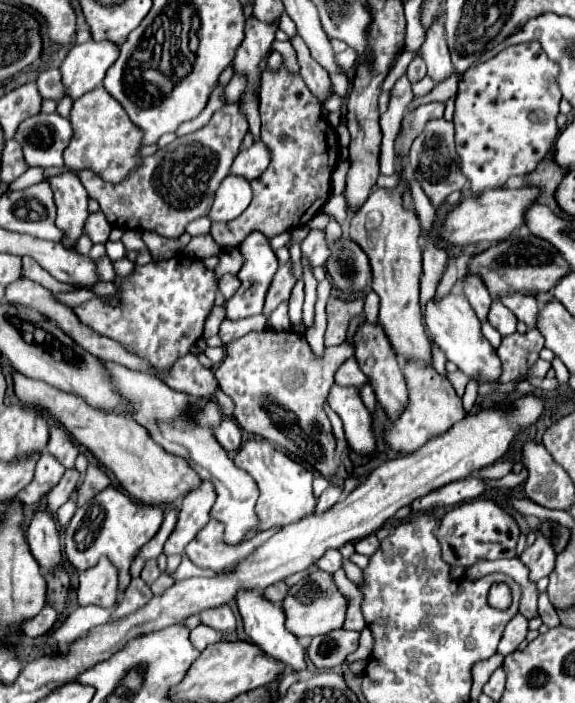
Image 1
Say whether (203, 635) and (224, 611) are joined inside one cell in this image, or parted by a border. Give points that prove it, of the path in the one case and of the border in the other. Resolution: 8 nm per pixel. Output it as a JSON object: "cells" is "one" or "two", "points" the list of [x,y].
{"cells":"two","points":[[200,623],[206,624],[211,628],[216,628],[217,630],[223,631],[224,633],[226,633],[224,639]]}

